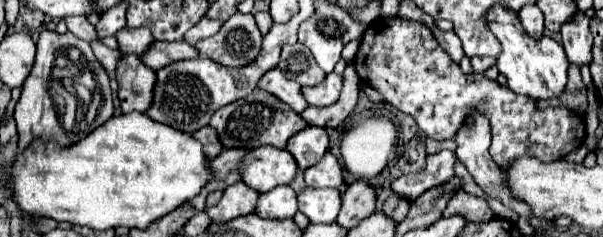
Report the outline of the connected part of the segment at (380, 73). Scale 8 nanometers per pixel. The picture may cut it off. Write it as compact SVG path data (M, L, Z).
M398 16L376 18L362 36L358 54L354 58L354 66L356 66L358 76L362 80L366 80L368 86L378 90L388 104L410 114L416 120L416 124L426 132L428 138L436 138L436 140L454 138L456 132L464 126L464 122L472 114L476 114L476 110L480 114L484 114L490 120L490 128L492 128L490 156L500 168L508 168L508 164L512 164L512 160L516 160L520 156L534 156L534 158L540 158L542 162L558 160L558 158L566 156L568 152L576 150L578 146L582 146L582 142L586 138L584 116L580 116L564 106L556 106L556 108L548 106L548 108L540 110L536 106L534 98L516 94L508 86L500 86L498 82L488 80L484 74L464 74L460 70L460 66L456 62L452 62L450 56L444 52L444 48L438 44L432 30L428 26L424 26L422 22L404 20Z

